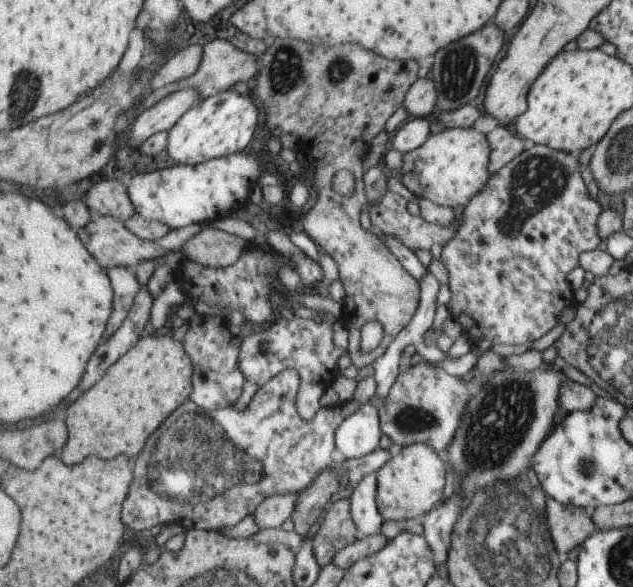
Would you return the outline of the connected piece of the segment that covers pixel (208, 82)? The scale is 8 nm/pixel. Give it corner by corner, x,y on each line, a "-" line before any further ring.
221,39
210,42
204,46
203,60
197,74
194,74
191,78
180,80
167,86
161,86
151,91
148,94
148,98
144,99
143,108
149,109
159,101
162,101
162,98
165,98
167,95
183,89
197,89
202,98
206,99
218,92
231,88
231,86
237,84
237,82
247,84
247,80
251,80
251,78
259,72
257,58
258,56
253,56
253,54
239,50
239,48
233,44
232,39

